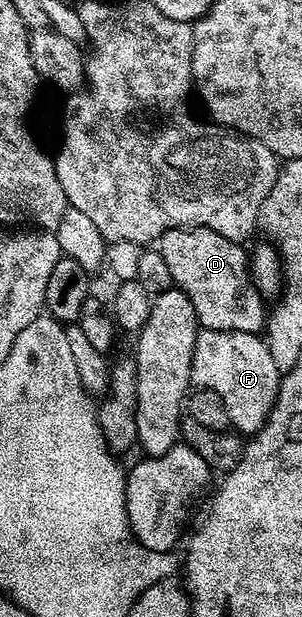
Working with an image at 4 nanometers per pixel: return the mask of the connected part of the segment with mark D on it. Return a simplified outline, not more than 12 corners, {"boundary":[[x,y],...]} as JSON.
{"boundary":[[210,228],[158,240],[205,330],[260,334],[249,251]]}

